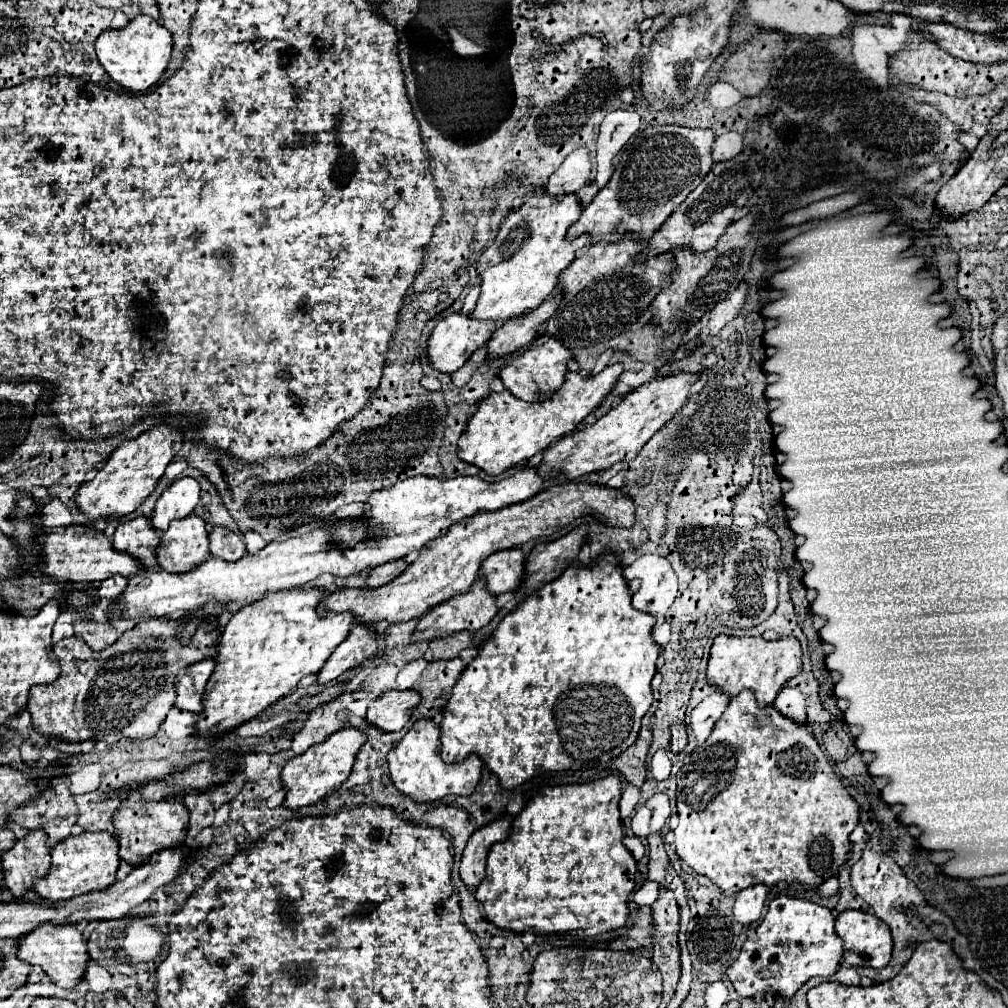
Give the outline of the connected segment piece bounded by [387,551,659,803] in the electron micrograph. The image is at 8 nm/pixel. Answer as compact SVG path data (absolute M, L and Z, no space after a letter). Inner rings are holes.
M605 551L597 561L591 561L589 565L571 565L571 567L567 567L565 573L559 579L547 583L545 587L541 587L539 591L529 595L525 601L521 601L515 611L507 613L505 619L499 623L499 627L493 631L493 635L479 647L477 657L465 667L465 671L461 673L459 681L453 687L453 693L451 693L447 705L443 707L441 731L439 731L439 727L431 719L419 719L419 721L413 723L409 733L389 751L387 763L389 763L393 785L401 793L411 797L413 801L427 803L427 801L443 799L445 795L471 795L475 791L479 779L481 779L483 763L499 777L501 787L513 789L513 787L519 787L521 783L525 783L527 779L531 779L535 773L541 771L587 769L587 767L595 767L595 765L607 763L613 757L621 755L627 747L631 747L635 743L635 739L639 735L641 719L643 719L643 715L647 713L647 709L651 707L651 701L653 701L651 679L653 679L653 675L657 671L655 661L659 657L659 645L651 637L653 625L655 625L655 617L653 615L647 615L647 613L641 613L637 609L633 609L633 605L631 605L631 591L627 587L625 577L623 577L623 565L613 555L613 551Z

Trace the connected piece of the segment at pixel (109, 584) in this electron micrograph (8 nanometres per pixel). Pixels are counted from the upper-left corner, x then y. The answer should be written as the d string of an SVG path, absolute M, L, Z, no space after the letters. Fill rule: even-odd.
M113 575L113 577L105 579L105 581L99 585L97 595L103 597L103 599L109 599L109 601L115 601L125 589L127 589L127 579L121 577L121 575Z

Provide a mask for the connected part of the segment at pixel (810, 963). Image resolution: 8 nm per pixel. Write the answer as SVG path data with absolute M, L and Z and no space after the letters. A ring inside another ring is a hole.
M775 897L755 937L747 939L739 957L729 965L727 977L741 997L755 999L757 995L773 993L791 999L795 991L811 977L831 977L843 961L843 941L835 933L835 917L823 905L795 899Z

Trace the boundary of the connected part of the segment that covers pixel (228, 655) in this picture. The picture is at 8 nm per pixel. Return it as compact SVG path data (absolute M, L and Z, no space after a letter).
M291 589L291 591L281 591L281 593L269 593L263 601L251 603L241 607L225 625L219 641L219 653L217 653L217 665L213 675L207 681L205 693L203 693L203 711L197 717L195 723L195 735L197 737L207 737L207 735L219 735L225 731L233 731L239 725L251 721L253 717L261 715L269 705L273 705L277 699L289 695L297 683L307 677L317 673L329 655L335 651L335 647L345 641L347 633L353 627L353 615L349 613L327 613L325 617L319 617L317 613L317 603L321 597L325 597L325 589Z

